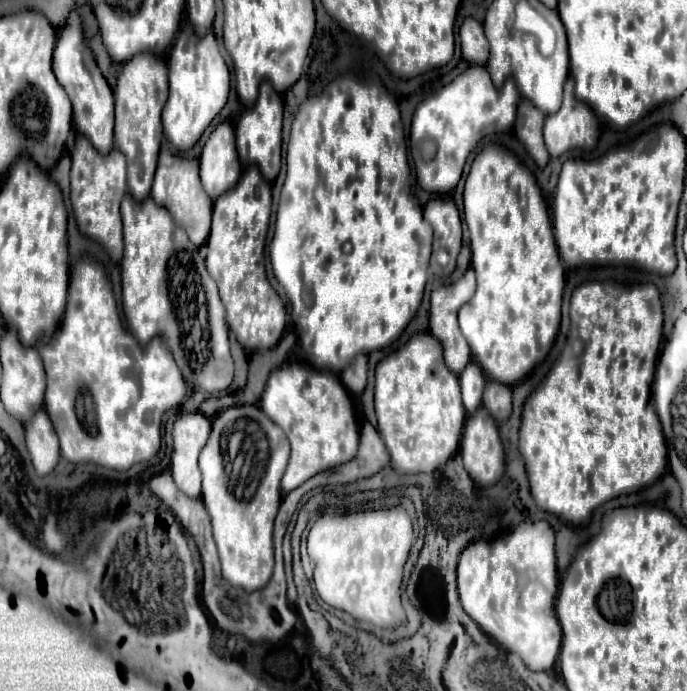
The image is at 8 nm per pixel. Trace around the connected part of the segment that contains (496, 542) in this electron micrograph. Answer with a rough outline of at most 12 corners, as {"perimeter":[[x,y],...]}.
{"perimeter":[[522,522],[458,562],[466,614],[530,670],[562,642],[554,530]]}

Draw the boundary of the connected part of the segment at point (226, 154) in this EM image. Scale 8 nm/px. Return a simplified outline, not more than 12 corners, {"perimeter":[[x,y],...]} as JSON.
{"perimeter":[[220,122],[200,154],[200,178],[214,200],[234,188],[242,164],[234,128]]}

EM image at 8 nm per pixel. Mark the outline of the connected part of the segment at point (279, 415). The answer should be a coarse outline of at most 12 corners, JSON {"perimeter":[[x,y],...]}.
{"perimeter":[[298,362],[272,370],[260,408],[292,454],[284,494],[356,456],[340,378]]}

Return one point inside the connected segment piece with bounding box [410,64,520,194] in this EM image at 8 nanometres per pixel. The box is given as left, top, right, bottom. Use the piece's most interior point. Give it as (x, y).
(446, 126)

